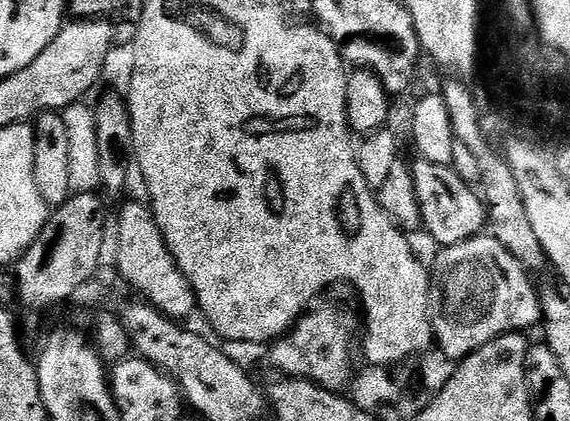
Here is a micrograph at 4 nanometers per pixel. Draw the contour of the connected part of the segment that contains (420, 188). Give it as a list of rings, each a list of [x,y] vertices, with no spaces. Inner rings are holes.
[[[417,161],[410,166],[414,193],[419,203],[422,230],[437,242],[438,246],[447,248],[464,242],[471,236],[478,236],[486,226],[486,205],[480,194],[468,182],[463,180],[452,166],[429,164]]]

